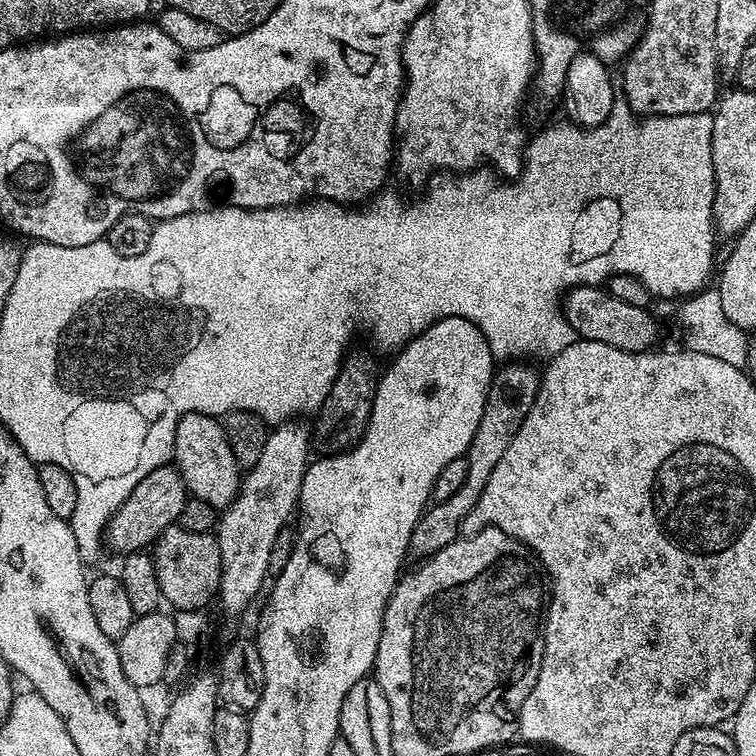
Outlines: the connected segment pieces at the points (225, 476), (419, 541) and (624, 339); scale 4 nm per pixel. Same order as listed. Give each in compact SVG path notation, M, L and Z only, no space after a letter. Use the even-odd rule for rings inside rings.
M187 412L185 416L181 416L176 424L172 460L187 491L195 499L206 502L209 509L227 508L240 493L242 469L234 458L234 450L230 450L224 425L217 417L201 412Z
M508 362L495 369L492 385L486 394L486 406L482 410L481 420L478 421L478 430L474 430L474 438L464 456L466 478L462 481L462 486L458 486L458 490L450 494L450 498L435 501L421 515L408 543L409 553L413 557L430 557L438 550L453 544L460 536L460 523L464 521L466 514L470 514L470 510L474 510L474 502L482 498L482 490L486 490L486 482L490 482L494 466L498 466L502 454L506 454L506 446L510 446L514 434L518 434L518 426L522 426L530 406L534 406L534 398L540 389L541 373L535 372L528 364L531 363Z
M580 285L569 289L563 297L562 307L568 324L579 339L602 342L627 352L645 352L657 345L658 324L651 311L621 302L603 287Z

